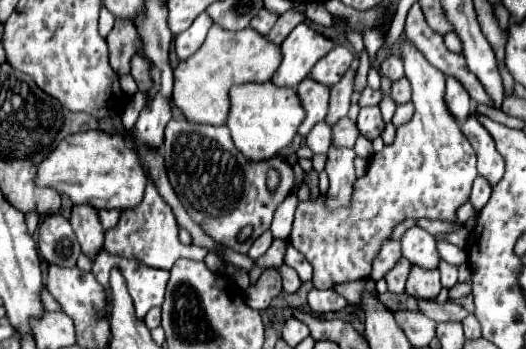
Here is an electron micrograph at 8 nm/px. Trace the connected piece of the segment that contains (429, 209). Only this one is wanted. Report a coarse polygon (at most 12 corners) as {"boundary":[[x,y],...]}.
{"boundary":[[403,43],[415,115],[349,205],[297,205],[317,289],[367,279],[403,219],[463,225],[475,151],[445,75]]}

